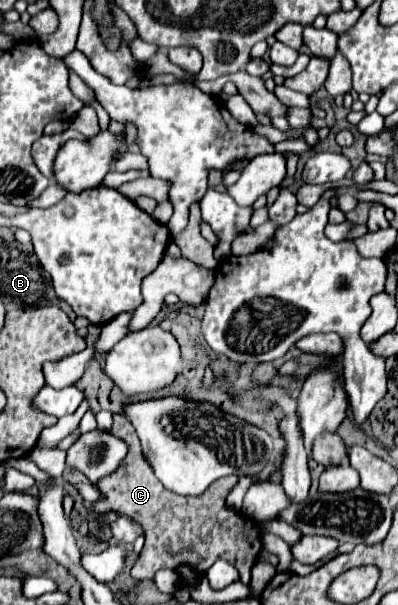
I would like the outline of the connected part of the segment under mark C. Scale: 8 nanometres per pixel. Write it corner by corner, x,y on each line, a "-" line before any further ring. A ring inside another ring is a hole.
125,414
113,416
111,432
123,438
129,444
129,454
123,460
123,466
111,478
103,478
97,488
103,492
105,500
93,504
95,512
117,512
133,516
145,530
145,546
131,568
131,576
135,580
153,580
153,574
161,568
177,568
179,564
193,566
199,574
205,574
217,558
223,558
237,566
243,576
243,584
249,584
251,568
261,552
261,534
259,526
251,520
229,520
231,510
225,508
225,498
229,490
235,486
237,476
225,476
215,480
201,496
177,496
167,490
161,480
153,474
151,464
147,462
139,436
131,426

